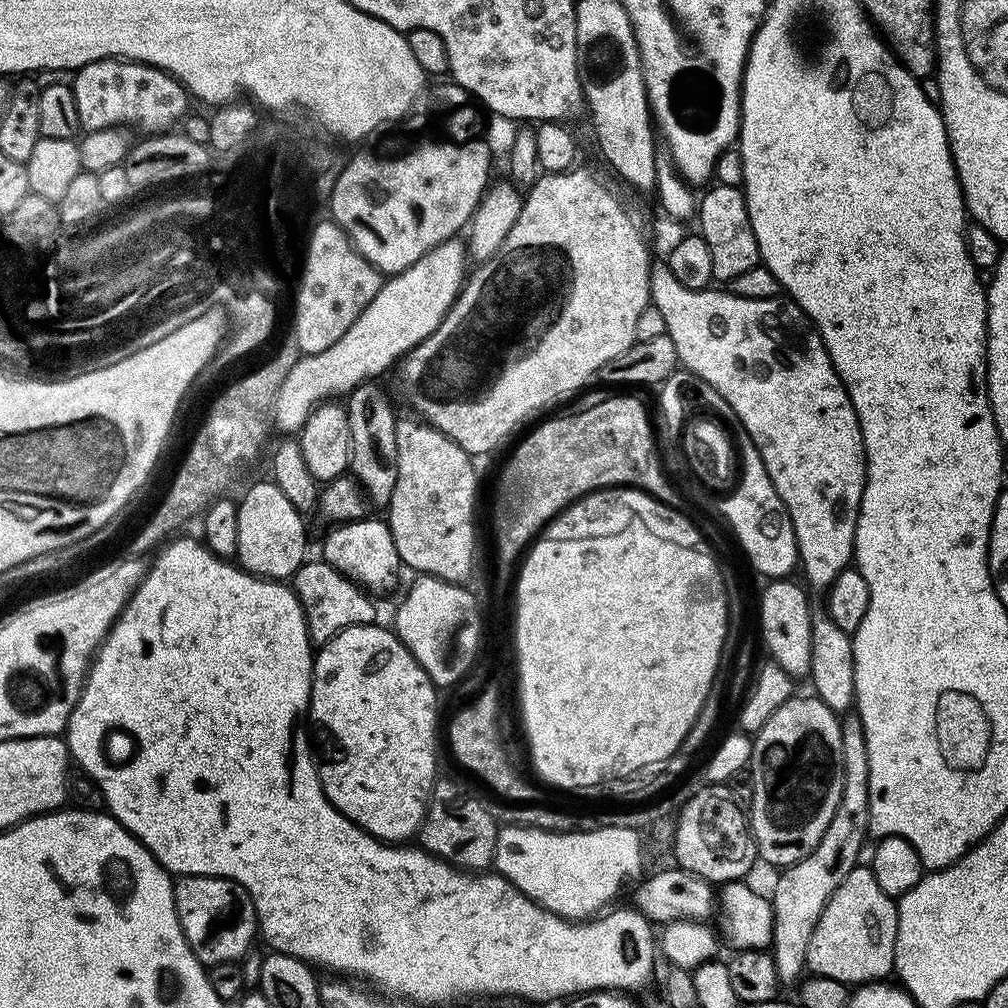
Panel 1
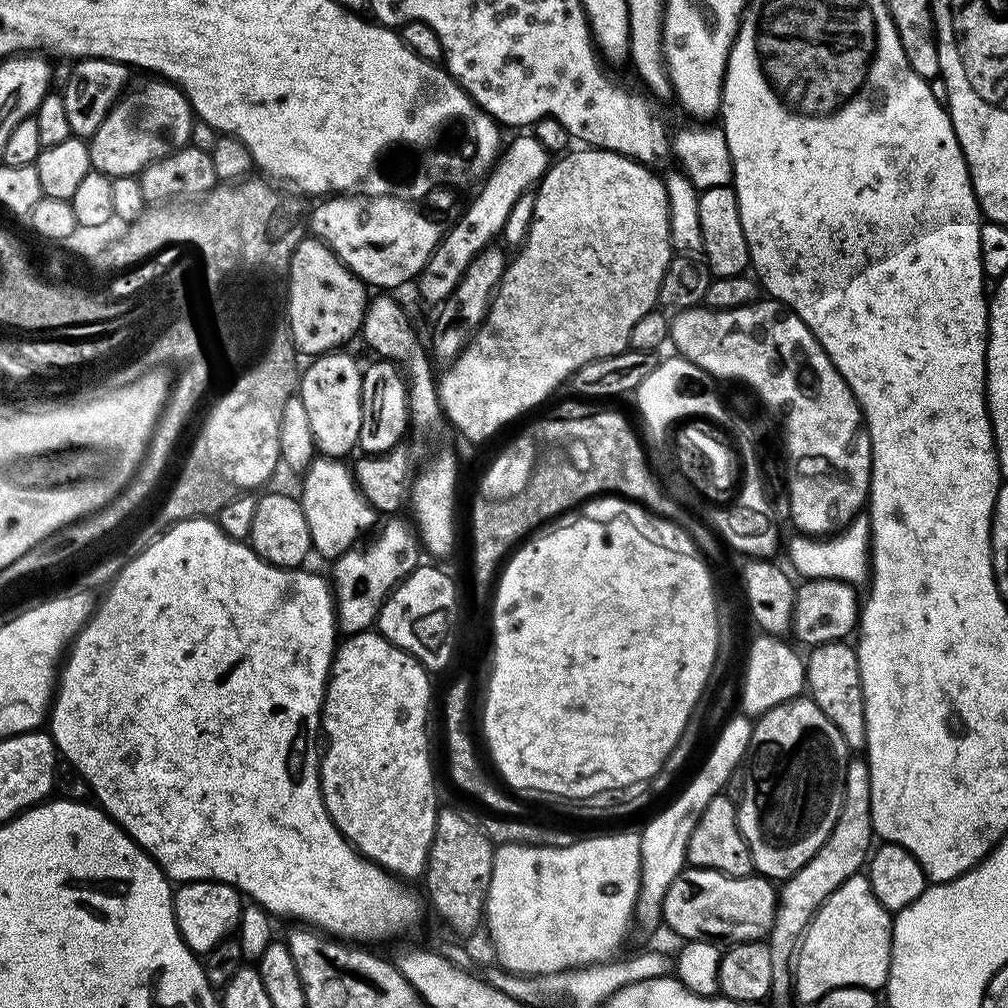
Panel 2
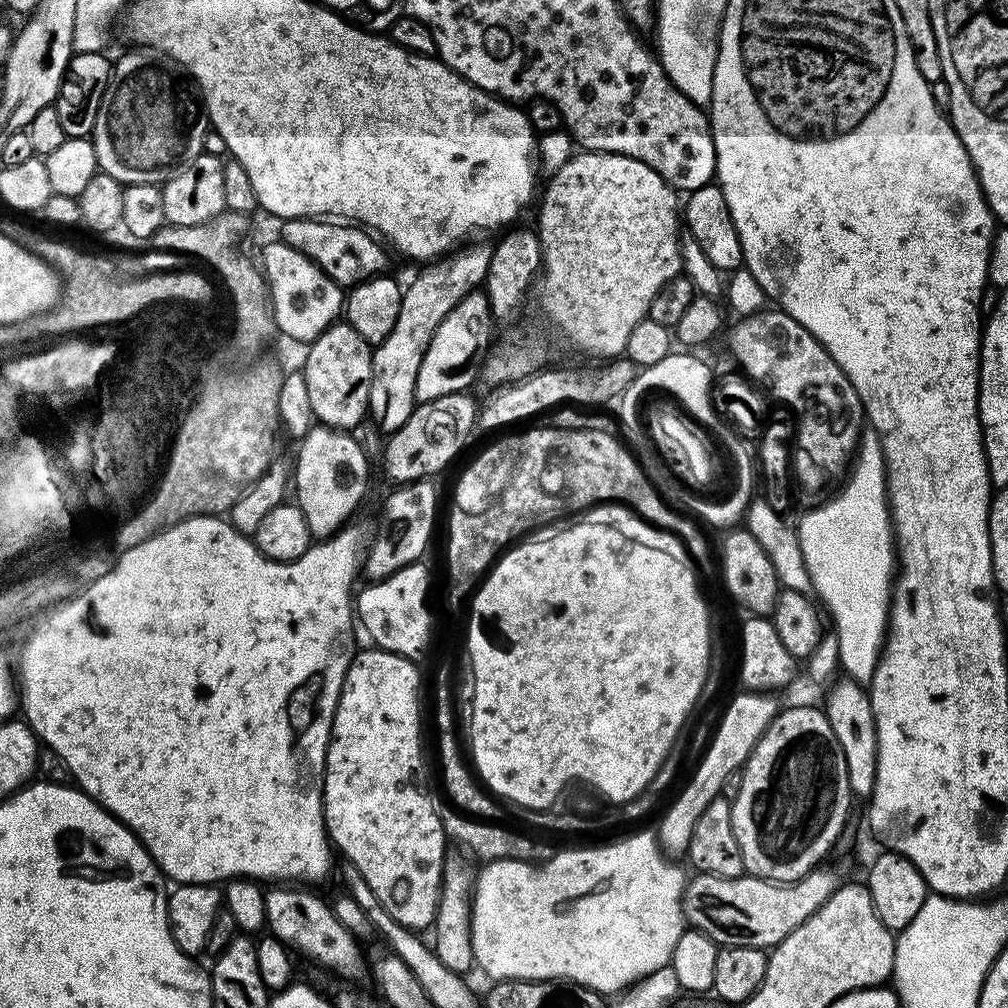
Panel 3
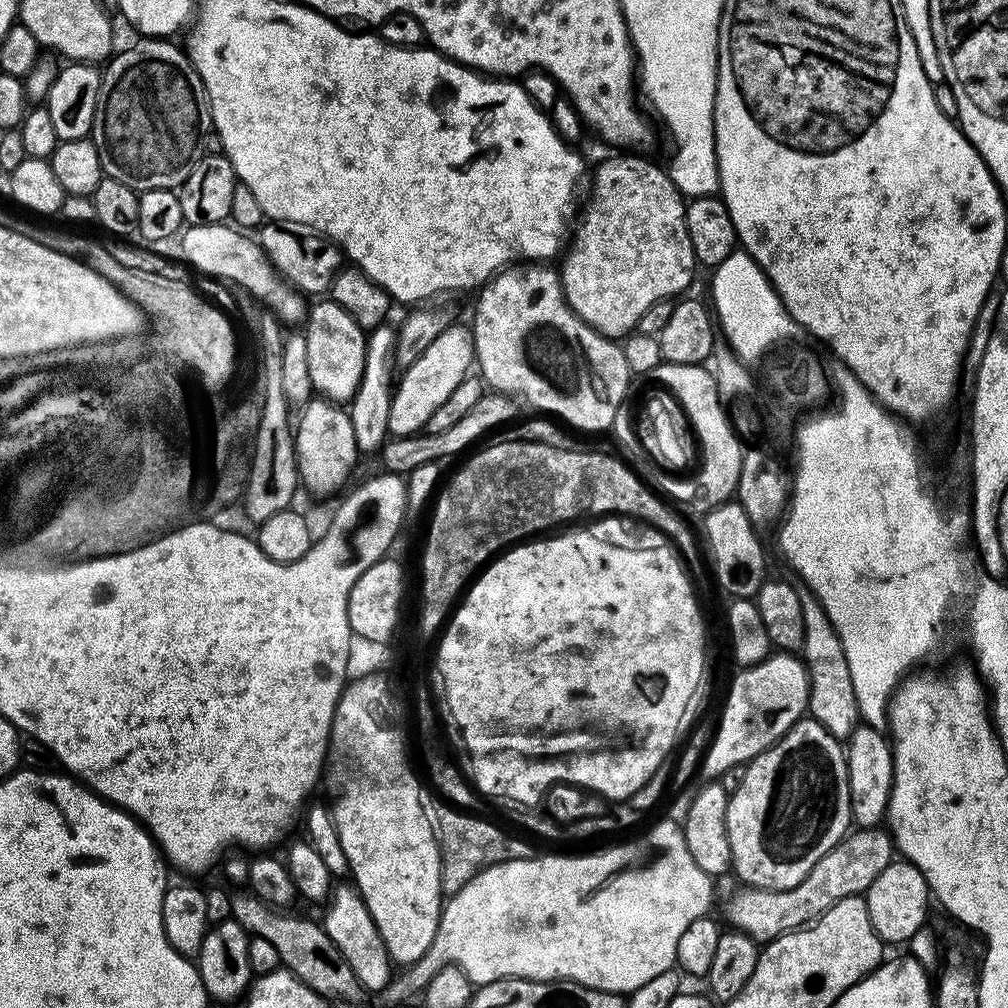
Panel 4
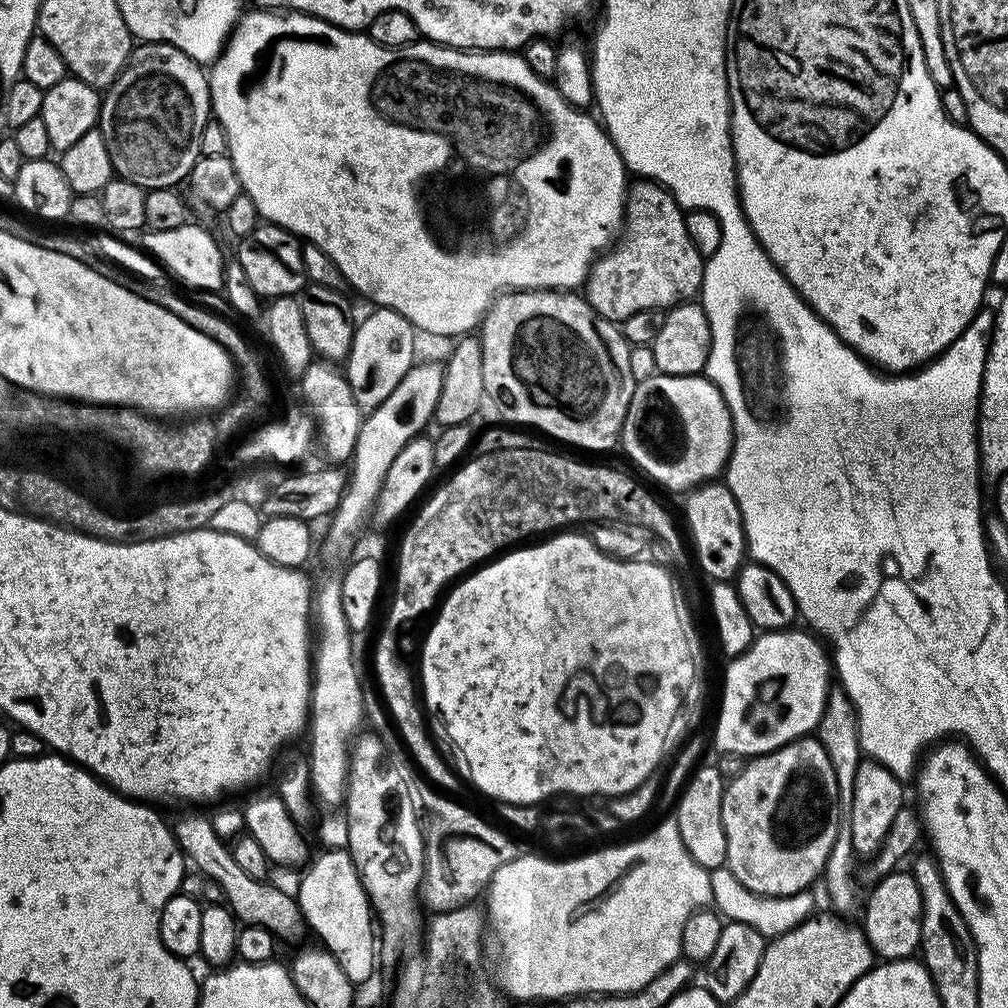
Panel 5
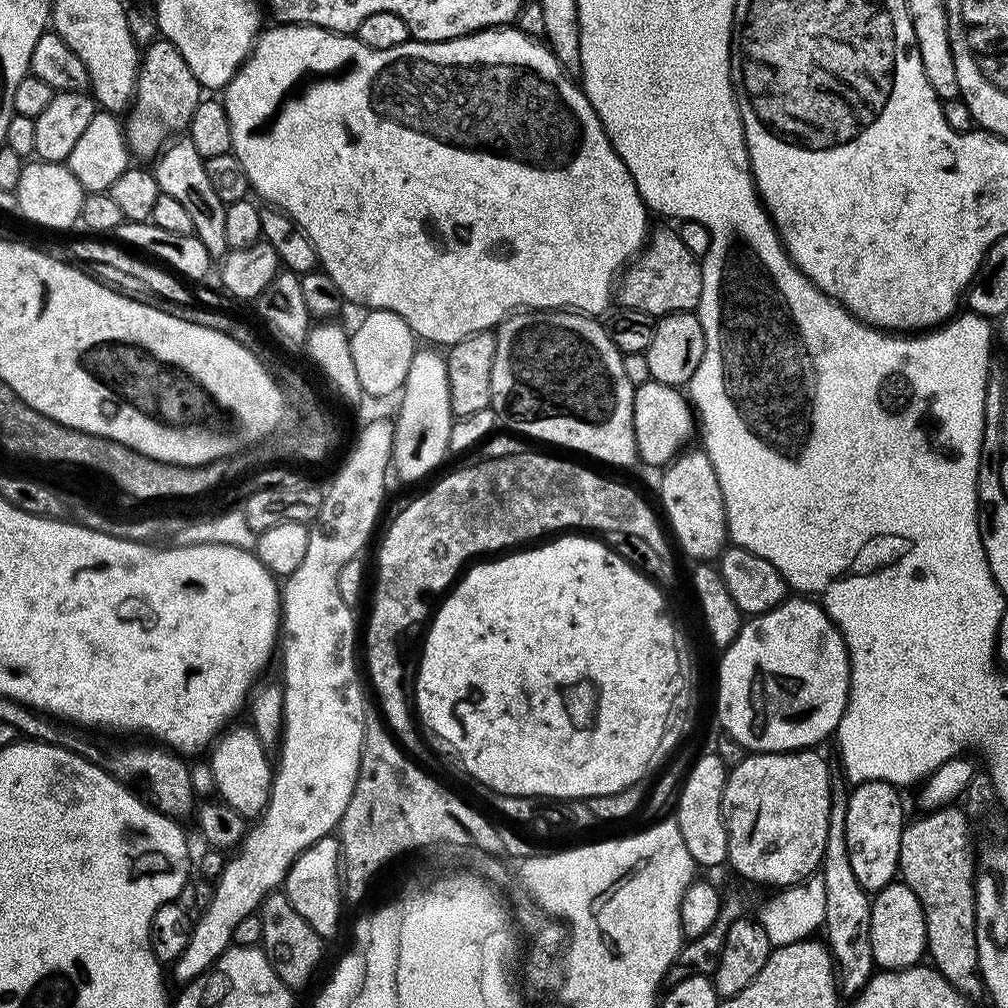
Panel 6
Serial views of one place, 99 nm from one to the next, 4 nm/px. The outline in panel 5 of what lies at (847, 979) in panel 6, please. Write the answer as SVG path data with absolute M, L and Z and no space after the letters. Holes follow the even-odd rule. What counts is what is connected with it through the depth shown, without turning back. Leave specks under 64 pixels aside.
M836 686L828 693L827 706L824 708L823 717L819 720L816 731L816 739L822 742L823 748L830 757L831 765L834 766L835 777L838 780L839 790L839 824L838 835L834 846L828 855L825 868L822 873L826 892L832 896L832 904L837 913L844 914L847 908L855 906L858 900L858 888L856 880L852 877L854 872L854 858L856 851L853 846L853 830L851 829L850 807L853 805L854 776L857 773L862 753L860 750L860 733L857 730L856 712L844 689Z

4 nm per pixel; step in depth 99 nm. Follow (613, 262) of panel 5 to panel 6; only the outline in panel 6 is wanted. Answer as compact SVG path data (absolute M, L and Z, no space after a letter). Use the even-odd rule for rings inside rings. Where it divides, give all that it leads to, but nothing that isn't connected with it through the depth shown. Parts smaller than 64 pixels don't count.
M675 227L660 228L651 233L646 247L631 261L618 284L618 300L625 308L649 312L654 318L672 312L691 312L699 309L702 298L701 261L686 250Z

